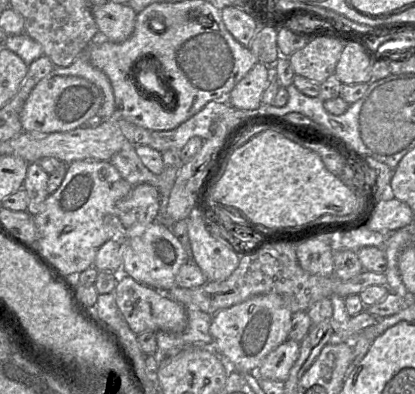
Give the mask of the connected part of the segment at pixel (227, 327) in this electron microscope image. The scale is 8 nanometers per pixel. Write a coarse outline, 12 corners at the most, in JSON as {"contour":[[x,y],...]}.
{"contour":[[278,294],[214,314],[209,332],[232,369],[256,372],[288,339]]}

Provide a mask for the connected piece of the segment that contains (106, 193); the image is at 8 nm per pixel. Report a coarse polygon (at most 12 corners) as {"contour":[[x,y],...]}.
{"contour":[[109,161],[70,163],[30,244],[62,275],[125,236],[132,188]]}

